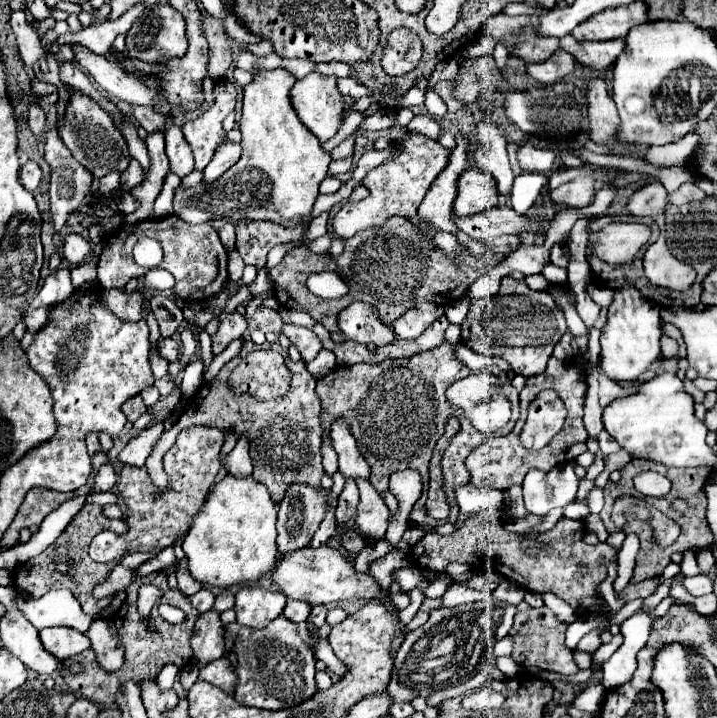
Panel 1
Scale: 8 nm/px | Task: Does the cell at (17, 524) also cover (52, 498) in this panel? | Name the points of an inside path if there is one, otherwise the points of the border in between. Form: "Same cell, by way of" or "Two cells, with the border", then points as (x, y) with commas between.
Same cell, by way of (21, 524)

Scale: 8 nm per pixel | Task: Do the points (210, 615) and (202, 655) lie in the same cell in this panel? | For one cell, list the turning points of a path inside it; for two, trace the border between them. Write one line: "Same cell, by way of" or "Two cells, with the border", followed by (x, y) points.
Same cell, by way of (204, 653)

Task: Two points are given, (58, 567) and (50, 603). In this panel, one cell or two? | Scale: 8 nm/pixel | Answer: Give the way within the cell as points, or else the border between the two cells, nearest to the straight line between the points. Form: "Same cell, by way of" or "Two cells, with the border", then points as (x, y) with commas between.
Two cells, with the border (19, 594), (37, 599), (44, 596), (49, 590), (68, 588), (79, 601), (83, 612), (95, 618)

